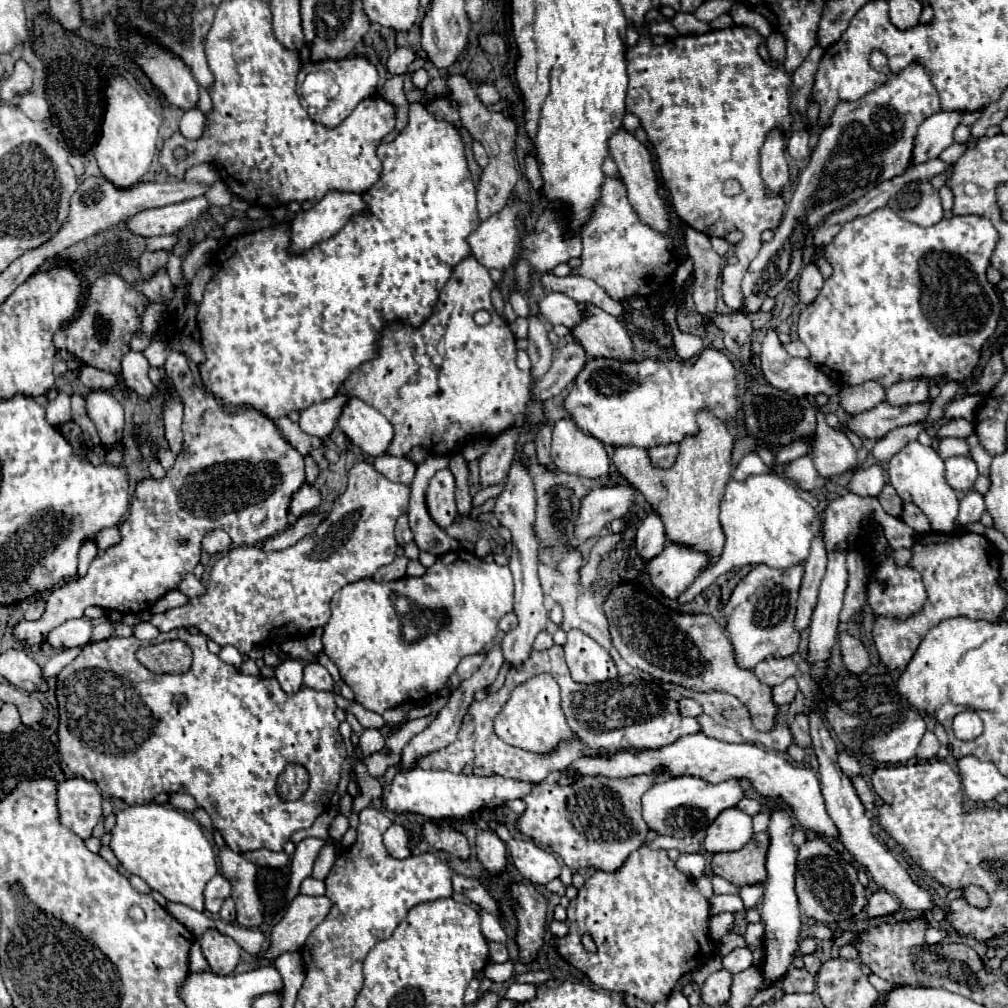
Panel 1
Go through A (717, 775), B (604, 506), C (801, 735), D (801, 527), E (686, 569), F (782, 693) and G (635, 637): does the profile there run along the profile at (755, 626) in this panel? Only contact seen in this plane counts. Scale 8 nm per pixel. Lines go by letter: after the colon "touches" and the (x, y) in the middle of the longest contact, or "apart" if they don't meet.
A: apart
B: apart
C: apart
D: touches (776, 567)
E: apart
F: apart
G: touches (734, 652)

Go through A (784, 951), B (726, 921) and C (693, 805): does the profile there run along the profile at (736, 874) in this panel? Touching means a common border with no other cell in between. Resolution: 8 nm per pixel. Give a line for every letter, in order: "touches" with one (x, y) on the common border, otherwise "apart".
A: touches (766, 856)
B: apart
C: apart

